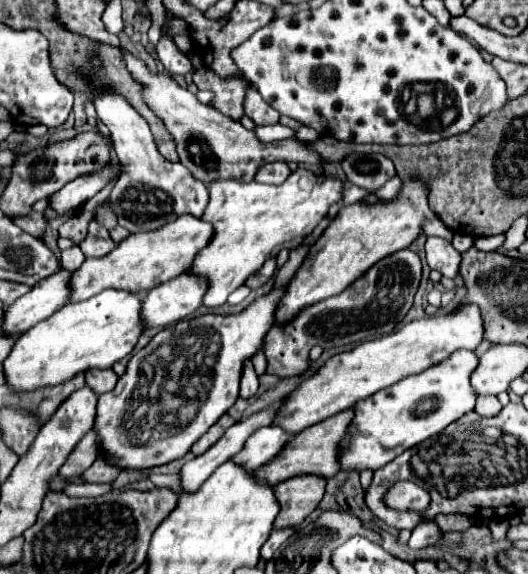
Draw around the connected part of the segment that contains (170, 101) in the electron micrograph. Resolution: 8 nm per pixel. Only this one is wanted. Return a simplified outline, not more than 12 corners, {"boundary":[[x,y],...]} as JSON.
{"boundary":[[123,52],[197,180],[251,182],[267,162],[321,164],[305,142],[261,142]]}

